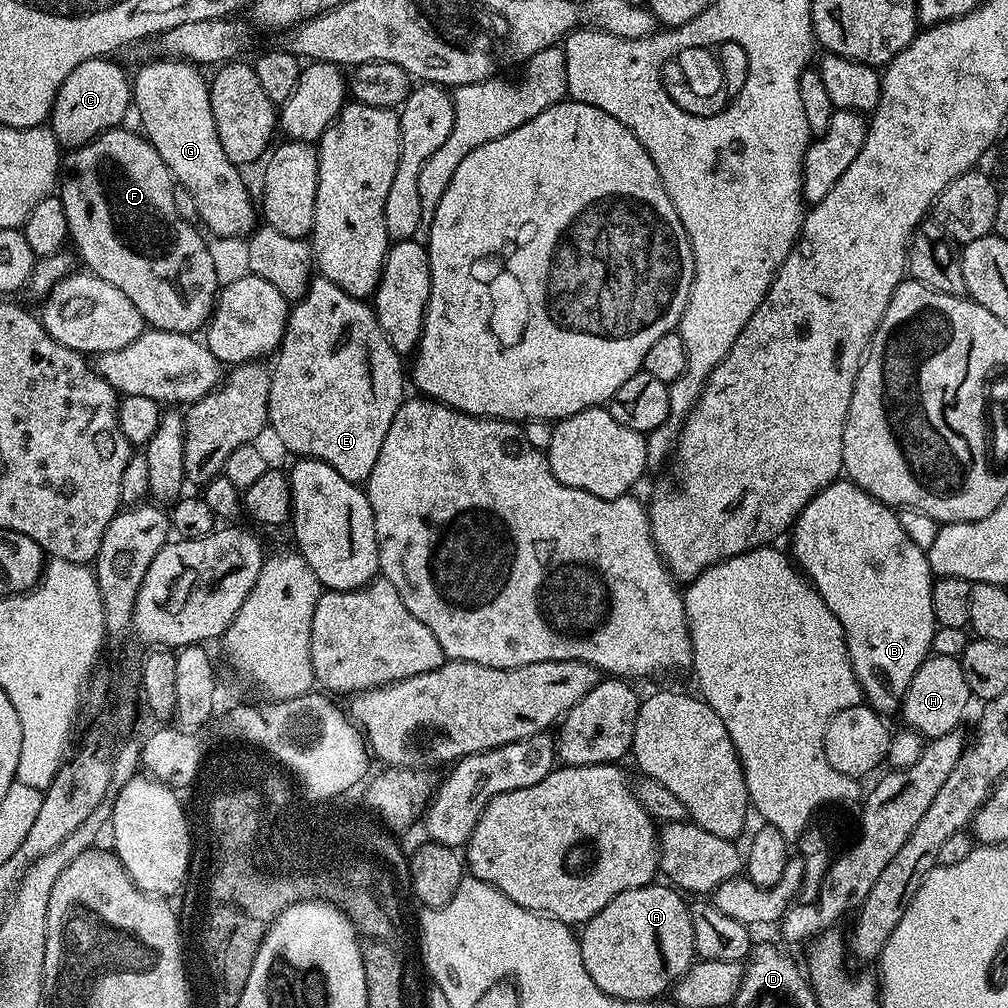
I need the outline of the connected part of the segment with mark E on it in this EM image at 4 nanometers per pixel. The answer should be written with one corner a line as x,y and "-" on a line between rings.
313,275
311,282
308,283
307,294
291,305
288,325
284,331
284,341
280,344
275,360
276,368
274,364
271,369
272,381
270,382
270,402
268,403
270,432
280,439
280,444
286,451
293,452
293,457
321,460
326,462
326,466
334,466
334,470
338,470
338,474
342,474
342,478
346,478
350,483
363,485
370,478
370,470
374,470
374,462
378,462
378,453
382,450
382,441
386,438
386,430
390,430
390,422
394,422
394,414
398,414
401,404
406,399
406,393
404,393
406,368
405,365
404,368
400,365
401,353
396,352
394,346
390,346
390,342
386,342
386,334
382,334
382,330
378,326
375,307
371,303
346,294
346,290
342,290
342,286
334,286
334,282
330,282
324,276

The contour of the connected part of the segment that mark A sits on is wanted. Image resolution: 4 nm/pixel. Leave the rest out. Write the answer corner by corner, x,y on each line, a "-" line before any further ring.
660,883
622,890
579,933
586,974
615,1000
655,1001
683,979
697,959
689,901
675,887

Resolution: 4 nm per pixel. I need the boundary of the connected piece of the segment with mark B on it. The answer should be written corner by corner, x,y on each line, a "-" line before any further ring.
841,478
835,484
828,485
824,491
819,492
800,511
799,516
796,517
795,524
790,529
791,536
793,552
791,552
791,555
794,557
795,563
806,573
811,587
815,588
816,593
823,598
826,606
830,606
830,610
838,618
838,622
842,622
842,630
844,631
846,646
850,654
850,666
854,670
856,681
860,683
860,690
866,704
881,714
887,714
887,712
892,712
892,714
899,713
900,703
904,700
906,690
910,686
914,674
918,674
918,666
922,666
922,662
927,660
932,652
932,639
938,627
934,618
934,606
932,605
934,573
930,565
928,565
928,553
923,552
918,546
914,546
914,542
910,542
910,538
906,538
906,530
902,530
902,522
893,509
882,502
878,502
870,494
866,494
859,486
847,478

